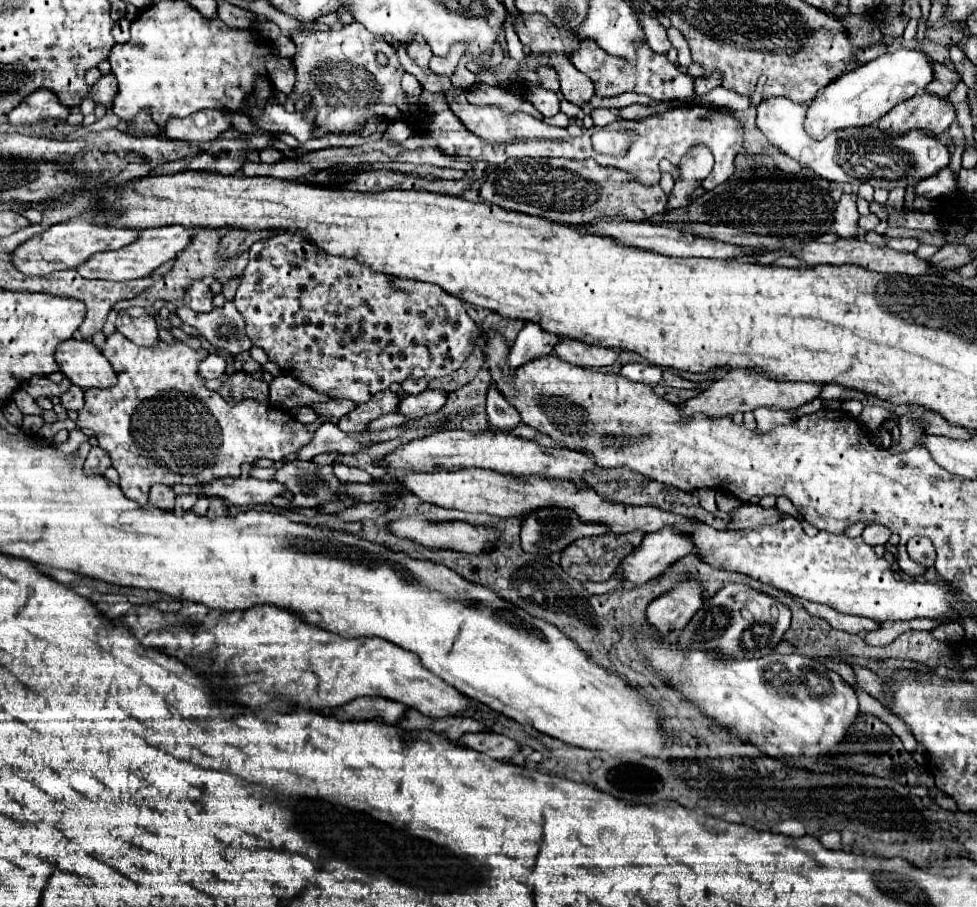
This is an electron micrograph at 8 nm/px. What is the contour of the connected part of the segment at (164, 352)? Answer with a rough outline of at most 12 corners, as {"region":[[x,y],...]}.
{"region":[[179,339],[101,353],[89,429],[139,505],[155,483],[239,477],[313,437],[207,389]]}

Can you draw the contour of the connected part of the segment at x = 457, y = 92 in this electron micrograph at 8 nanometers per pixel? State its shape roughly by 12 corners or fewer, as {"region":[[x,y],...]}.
{"region":[[463,89],[445,93],[451,111],[489,143],[571,139],[529,113],[471,105]]}

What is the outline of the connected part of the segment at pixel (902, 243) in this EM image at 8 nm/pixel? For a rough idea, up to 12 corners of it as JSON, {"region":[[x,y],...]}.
{"region":[[887,237],[887,247],[895,251],[917,251],[921,241],[915,237]]}

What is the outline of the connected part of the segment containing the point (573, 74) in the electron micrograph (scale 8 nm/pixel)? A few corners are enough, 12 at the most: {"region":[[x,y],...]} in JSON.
{"region":[[527,55],[531,67],[555,67],[561,93],[586,115],[595,87],[585,73],[557,55]]}

